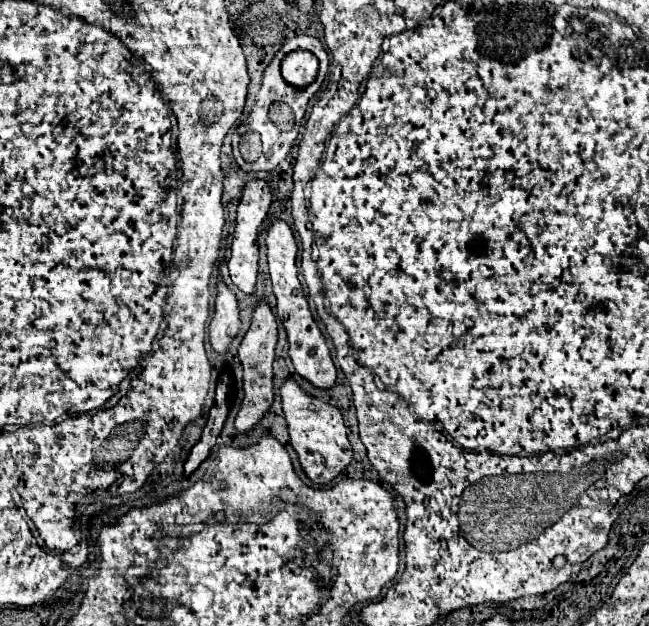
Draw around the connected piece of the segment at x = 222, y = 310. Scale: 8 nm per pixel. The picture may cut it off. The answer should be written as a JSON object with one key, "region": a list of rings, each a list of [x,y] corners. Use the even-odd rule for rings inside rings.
{"region":[[[222,277],[216,279],[216,299],[214,299],[214,315],[210,321],[210,343],[214,351],[226,353],[232,337],[240,329],[240,317],[238,317],[238,303],[236,295],[226,287]]]}

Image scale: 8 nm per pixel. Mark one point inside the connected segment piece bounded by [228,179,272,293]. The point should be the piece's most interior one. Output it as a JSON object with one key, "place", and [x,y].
{"place":[256,196]}

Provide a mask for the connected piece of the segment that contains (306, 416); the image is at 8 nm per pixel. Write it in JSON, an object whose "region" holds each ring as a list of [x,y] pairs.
{"region":[[[292,377],[282,381],[280,401],[282,401],[284,419],[286,419],[288,433],[290,433],[290,443],[300,457],[302,469],[314,483],[332,481],[338,473],[344,471],[344,467],[352,459],[352,445],[346,437],[346,425],[342,421],[340,409],[332,407],[330,403],[318,397],[308,395]]]}

